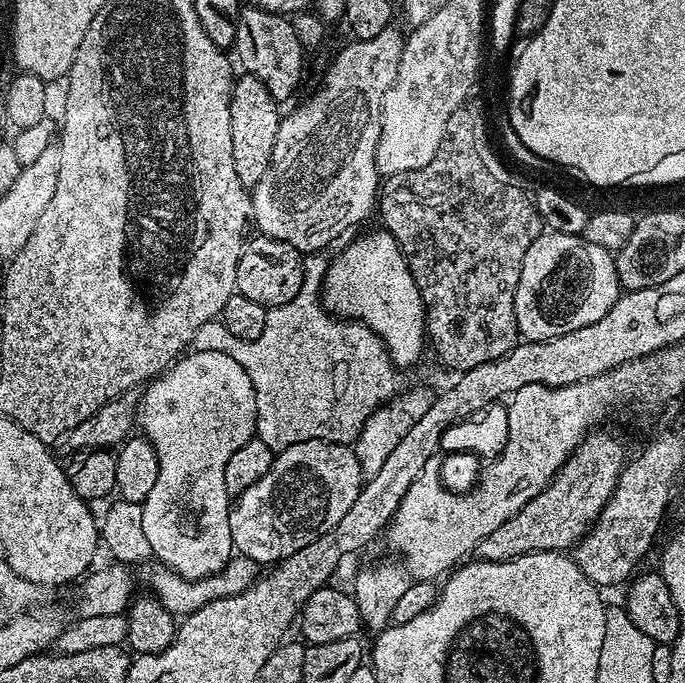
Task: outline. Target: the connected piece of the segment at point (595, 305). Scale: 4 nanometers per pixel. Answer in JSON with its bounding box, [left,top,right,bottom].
[514,231,622,341]

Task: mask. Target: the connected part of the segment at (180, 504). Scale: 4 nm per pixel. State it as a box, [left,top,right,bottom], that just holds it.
[136,350,256,580]

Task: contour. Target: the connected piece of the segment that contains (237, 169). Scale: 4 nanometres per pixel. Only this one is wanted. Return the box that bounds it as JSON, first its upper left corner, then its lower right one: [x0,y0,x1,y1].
[230,73,282,189]

